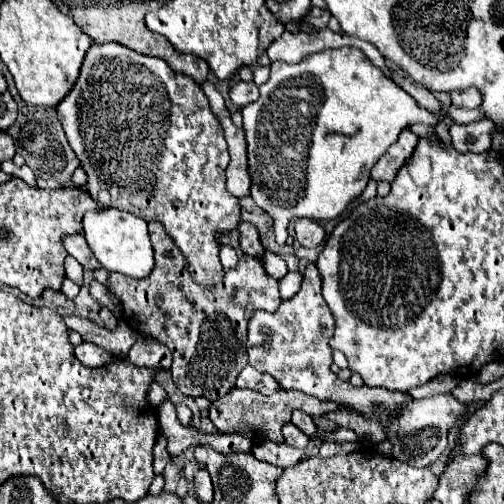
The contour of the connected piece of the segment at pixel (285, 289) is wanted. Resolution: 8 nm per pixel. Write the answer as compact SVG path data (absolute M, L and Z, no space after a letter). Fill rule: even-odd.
M287 272L285 278L279 280L279 284L281 284L281 286L279 286L279 288L281 288L281 298L283 298L283 300L289 300L291 296L295 296L295 294L299 292L301 280L303 280L301 272Z

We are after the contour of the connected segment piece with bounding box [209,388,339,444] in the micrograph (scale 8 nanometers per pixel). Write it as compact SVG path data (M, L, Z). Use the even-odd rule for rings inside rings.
M231 388L223 398L217 398L211 402L209 408L209 418L213 420L215 428L223 434L243 434L253 442L261 440L271 440L275 444L283 444L283 434L281 428L291 420L293 410L303 410L307 414L327 414L331 410L337 410L339 406L335 402L321 402L317 398L305 396L303 392L297 390L277 390L269 396L253 392L253 390L241 390L241 388Z

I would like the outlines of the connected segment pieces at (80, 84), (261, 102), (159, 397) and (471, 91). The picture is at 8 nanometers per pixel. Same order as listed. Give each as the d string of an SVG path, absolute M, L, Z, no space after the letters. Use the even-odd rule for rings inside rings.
M93 44L85 56L75 88L57 104L57 116L89 176L87 190L91 196L105 208L123 208L147 222L159 220L165 224L167 234L187 256L193 280L203 288L213 288L225 272L219 262L215 234L233 230L239 222L241 208L237 198L225 188L227 142L201 86L189 76L173 72L159 58L131 52L119 44Z
M359 48L325 50L303 58L299 64L271 62L271 76L259 86L259 100L241 108L243 130L247 140L249 176L251 176L251 198L253 204L269 214L277 242L283 246L287 240L287 226L297 218L311 220L333 220L349 202L353 202L367 186L373 164L387 152L397 140L399 132L407 124L423 122L437 126L437 116L421 108L413 96L399 88L393 80L383 76ZM305 124L313 124L309 136L309 160L305 164Z
M151 384L151 388L149 388L149 402L151 402L151 406L159 408L159 404L163 404L165 398L167 398L167 392L159 384Z
M467 88L467 90L451 92L451 100L453 100L453 106L459 106L459 108L477 108L481 106L483 96L477 88Z

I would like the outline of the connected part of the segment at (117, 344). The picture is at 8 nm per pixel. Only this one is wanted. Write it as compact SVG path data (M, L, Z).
M71 316L71 318L75 318L75 320L67 322L69 330L77 330L85 342L99 344L109 354L125 356L129 352L129 348L135 344L135 330L131 330L125 320L121 320L115 330L107 330L87 318L77 318L77 316Z

